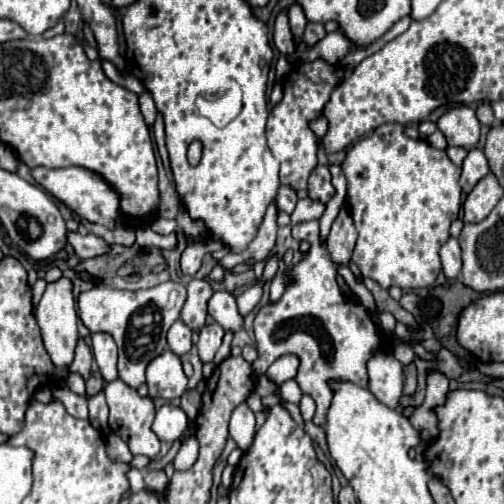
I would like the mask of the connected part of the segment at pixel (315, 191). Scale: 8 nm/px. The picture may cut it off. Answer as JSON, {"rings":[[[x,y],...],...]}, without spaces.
{"rings":[[[316,166],[314,174],[308,178],[308,196],[316,202],[326,204],[334,194],[334,186],[330,182],[330,172],[326,166]]]}

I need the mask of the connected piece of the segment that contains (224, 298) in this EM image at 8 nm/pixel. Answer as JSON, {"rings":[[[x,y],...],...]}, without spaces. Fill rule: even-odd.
{"rings":[[[220,290],[208,302],[208,312],[226,332],[238,332],[244,324],[244,316],[238,312],[238,304],[234,294]]]}

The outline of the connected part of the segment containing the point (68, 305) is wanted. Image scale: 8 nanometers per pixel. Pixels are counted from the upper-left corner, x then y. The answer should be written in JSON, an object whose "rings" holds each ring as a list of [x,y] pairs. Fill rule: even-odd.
{"rings":[[[58,278],[46,286],[38,306],[36,306],[36,320],[42,330],[44,346],[56,364],[58,370],[66,370],[74,358],[74,346],[78,340],[78,318],[76,318],[76,300],[74,300],[74,284],[70,278]]]}

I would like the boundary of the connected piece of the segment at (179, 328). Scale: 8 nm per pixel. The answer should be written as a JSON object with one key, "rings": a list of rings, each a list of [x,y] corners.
{"rings":[[[176,320],[168,330],[168,346],[178,356],[186,354],[192,348],[192,330],[182,320]]]}

